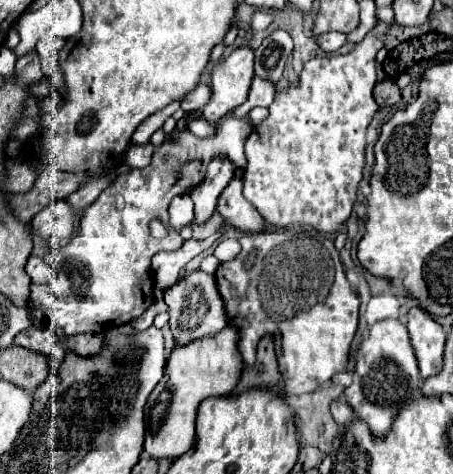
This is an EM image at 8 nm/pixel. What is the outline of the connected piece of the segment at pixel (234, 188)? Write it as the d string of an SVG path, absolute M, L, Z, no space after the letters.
M233 177L233 181L229 181L229 185L223 189L217 207L221 217L225 217L225 221L241 233L259 233L265 227L263 217L257 215L249 201L245 201L239 177Z

